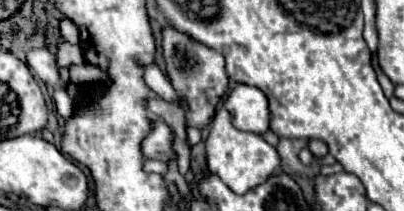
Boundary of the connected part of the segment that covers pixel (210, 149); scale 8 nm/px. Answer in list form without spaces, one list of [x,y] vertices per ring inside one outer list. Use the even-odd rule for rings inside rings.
[[[219,107],[207,137],[207,167],[211,173],[217,173],[231,191],[243,195],[249,189],[261,185],[265,177],[269,177],[279,165],[281,155],[273,145],[269,145],[263,137],[257,137],[253,133],[241,133],[239,129],[235,129],[229,111],[225,107]]]

